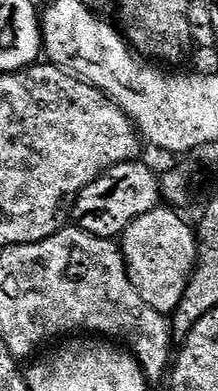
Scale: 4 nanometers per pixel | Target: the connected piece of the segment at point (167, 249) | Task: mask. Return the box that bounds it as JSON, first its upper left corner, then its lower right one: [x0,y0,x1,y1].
[119,207,197,315]

